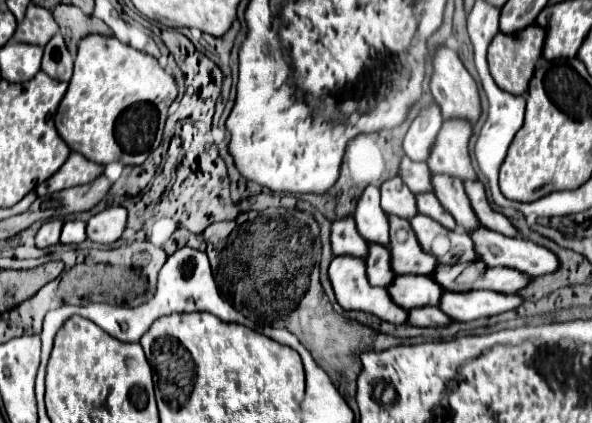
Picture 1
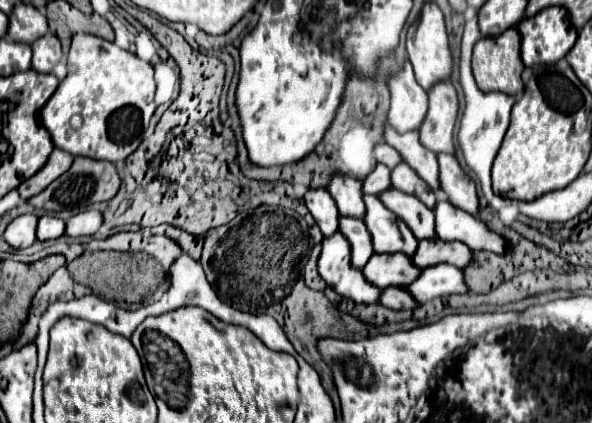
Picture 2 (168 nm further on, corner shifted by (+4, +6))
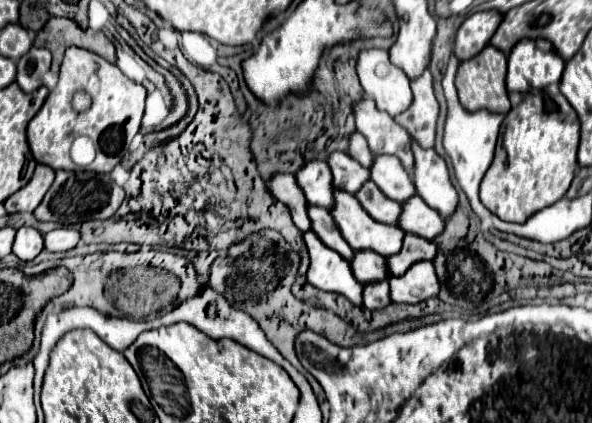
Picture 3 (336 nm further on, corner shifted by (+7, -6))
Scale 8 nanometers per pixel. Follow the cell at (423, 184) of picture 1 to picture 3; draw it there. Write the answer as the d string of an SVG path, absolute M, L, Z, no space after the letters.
M356 132L356 134L350 138L350 156L352 156L354 160L358 160L364 168L370 168L370 164L374 162L374 154L370 152L370 148L368 148L368 144L366 144L366 138L364 138L360 132Z

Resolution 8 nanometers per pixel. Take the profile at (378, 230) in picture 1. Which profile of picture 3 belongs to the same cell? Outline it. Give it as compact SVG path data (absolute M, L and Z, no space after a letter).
M320 160L306 162L304 168L296 174L296 180L310 204L318 204L320 208L332 208L334 184L332 184L330 166L326 162Z

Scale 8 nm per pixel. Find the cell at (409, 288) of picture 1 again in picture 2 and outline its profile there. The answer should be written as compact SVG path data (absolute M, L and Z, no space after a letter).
M373 254L363 268L365 278L377 288L387 288L387 284L397 284L405 288L419 268L413 268L413 262L405 254Z

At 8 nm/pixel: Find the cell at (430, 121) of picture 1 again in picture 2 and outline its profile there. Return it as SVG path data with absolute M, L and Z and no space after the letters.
M407 60L397 74L387 76L391 96L389 122L397 132L417 130L427 112L427 92L417 84L411 62Z

